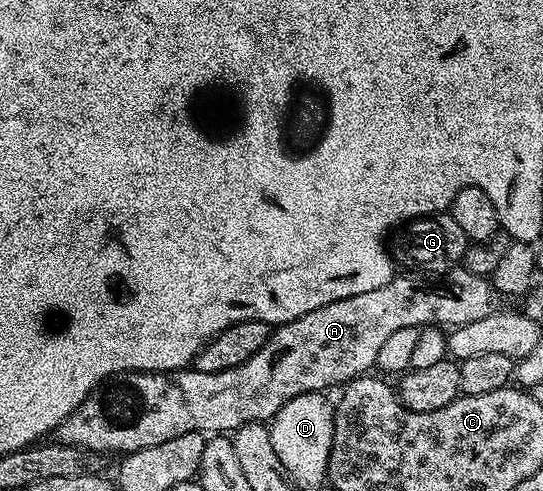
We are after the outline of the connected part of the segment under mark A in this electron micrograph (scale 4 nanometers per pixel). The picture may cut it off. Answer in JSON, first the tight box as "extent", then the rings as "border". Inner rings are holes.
{"extent":[57,268,497,456],"border":[[[462,268],[456,269],[454,274],[455,282],[449,283],[448,286],[434,286],[431,283],[434,281],[424,280],[419,276],[392,276],[381,288],[373,288],[373,292],[361,292],[357,296],[345,296],[345,300],[333,300],[333,304],[325,304],[295,322],[276,325],[271,331],[271,339],[265,344],[265,348],[261,348],[261,352],[249,356],[249,360],[245,360],[245,364],[237,364],[237,368],[225,368],[225,372],[201,372],[194,368],[162,372],[132,370],[112,377],[96,388],[60,424],[57,431],[58,441],[104,456],[126,456],[141,448],[153,448],[153,444],[165,444],[165,440],[174,440],[176,436],[185,436],[185,432],[223,436],[249,422],[266,423],[295,396],[301,396],[302,393],[327,392],[330,391],[330,386],[339,388],[357,377],[366,375],[370,371],[367,369],[375,366],[377,352],[381,352],[385,339],[401,328],[454,328],[495,313],[497,291],[484,275],[474,274]]]}

